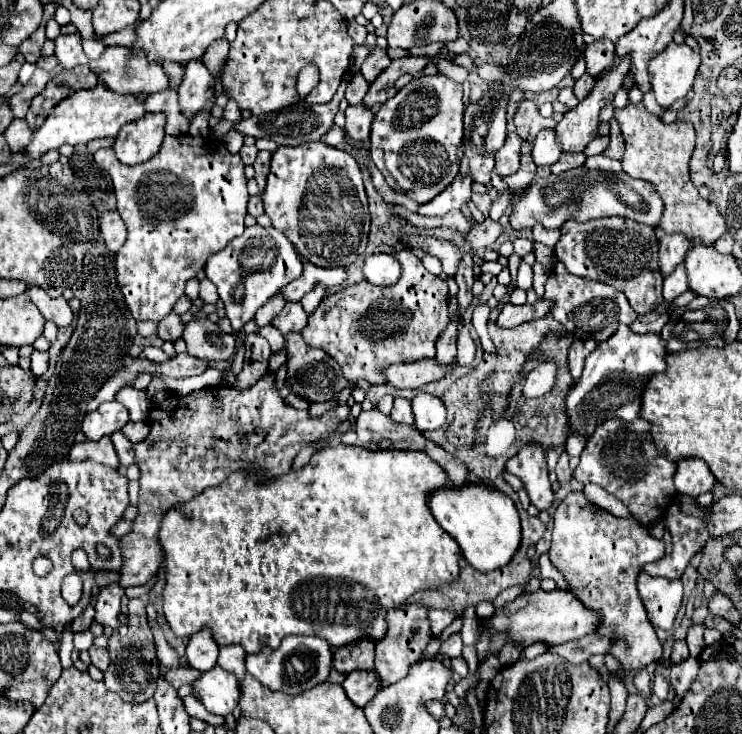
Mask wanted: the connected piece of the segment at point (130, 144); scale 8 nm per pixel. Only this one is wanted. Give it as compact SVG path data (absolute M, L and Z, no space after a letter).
M146 113L140 121L124 125L114 143L116 157L126 165L136 165L148 161L158 153L164 139L164 113Z

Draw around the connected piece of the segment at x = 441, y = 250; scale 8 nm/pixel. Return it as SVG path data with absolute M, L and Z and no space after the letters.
M402 235L402 243L408 247L418 247L428 255L434 255L442 263L442 271L452 279L458 269L458 261L462 257L457 245L444 239L428 237L428 235Z

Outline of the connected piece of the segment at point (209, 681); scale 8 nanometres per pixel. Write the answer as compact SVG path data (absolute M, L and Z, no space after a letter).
M220 665L202 673L200 679L192 683L192 695L206 707L206 711L216 715L232 713L240 699L238 679L224 671Z

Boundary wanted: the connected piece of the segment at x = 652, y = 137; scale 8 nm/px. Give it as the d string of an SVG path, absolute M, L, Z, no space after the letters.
M628 103L626 109L616 111L616 121L626 139L626 153L622 157L624 171L634 179L648 181L664 201L658 229L664 233L682 233L686 239L696 239L702 245L714 245L714 241L726 233L726 221L716 205L698 195L690 181L688 163L696 141L692 123L662 123L656 115L650 115L642 103Z

